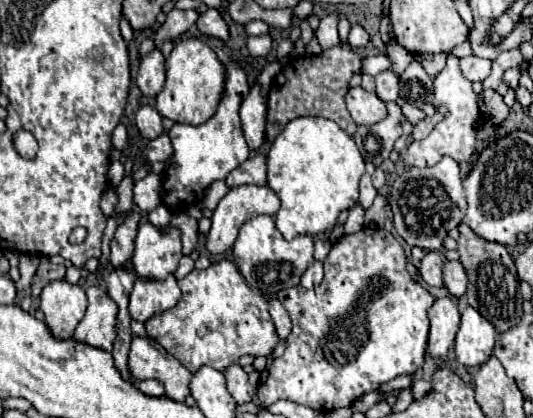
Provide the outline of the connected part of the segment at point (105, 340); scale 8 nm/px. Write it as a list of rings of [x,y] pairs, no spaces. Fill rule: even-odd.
[[[92,286],[86,290],[88,294],[88,310],[82,322],[74,330],[74,340],[90,344],[94,348],[112,350],[112,342],[116,338],[116,314],[118,306],[108,298],[108,292]]]

